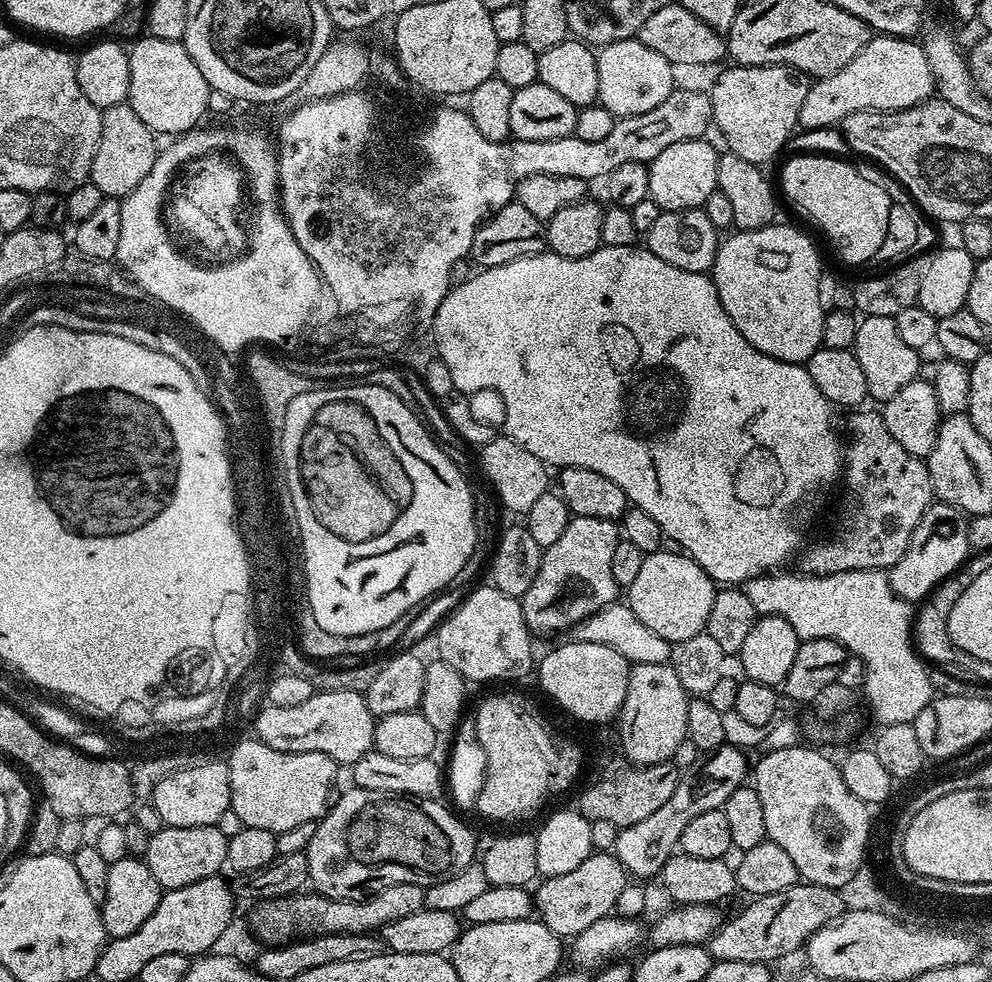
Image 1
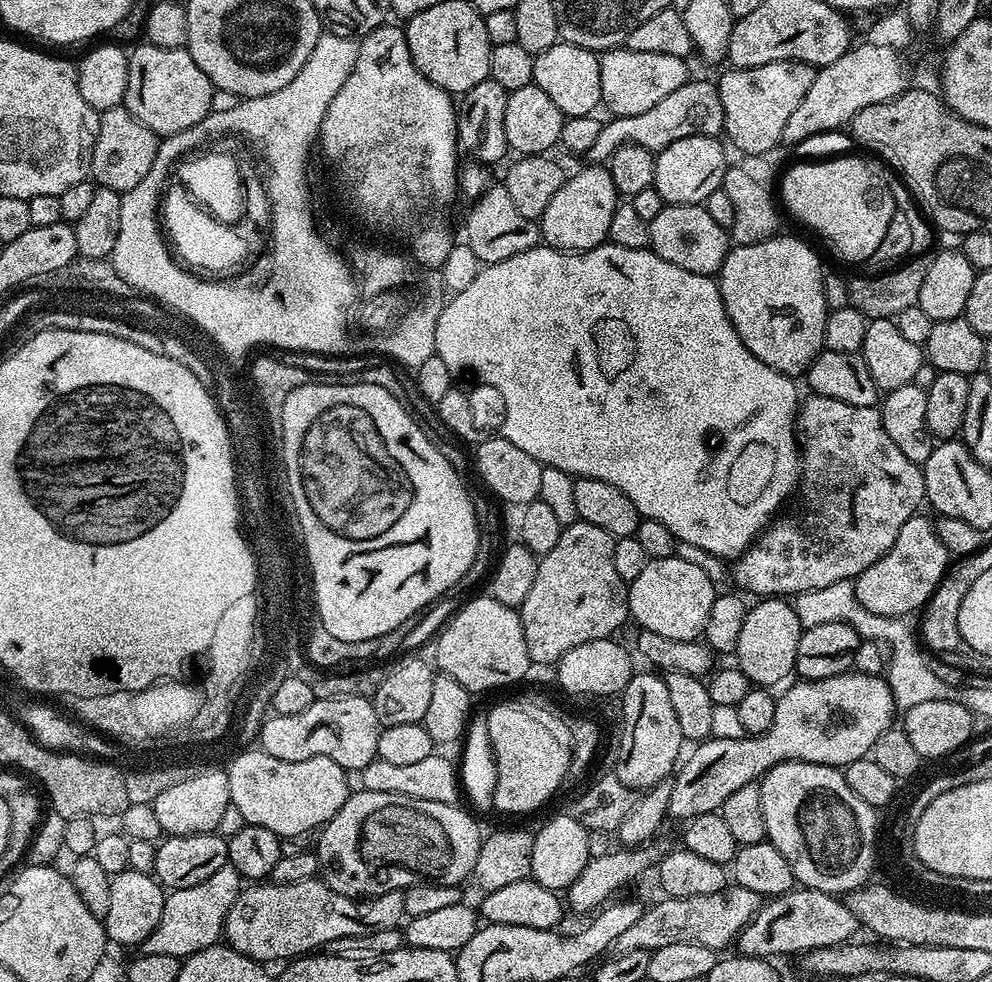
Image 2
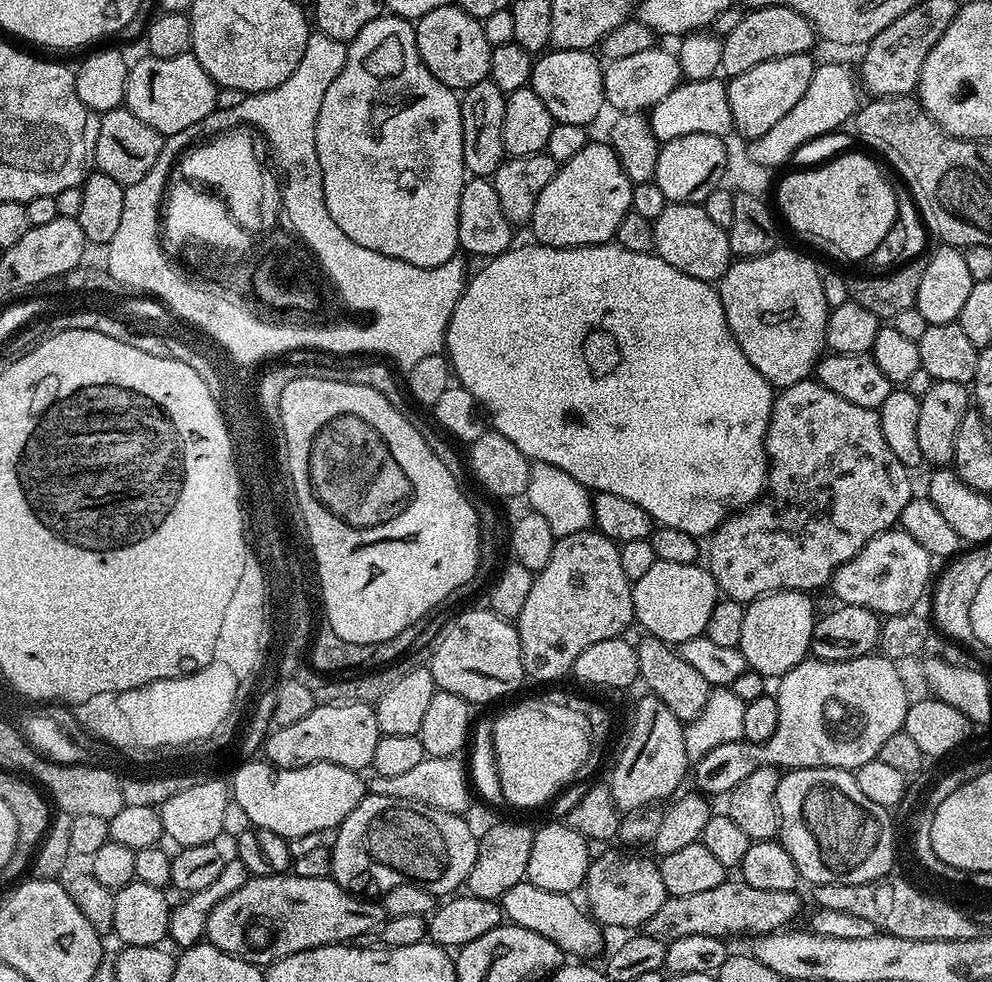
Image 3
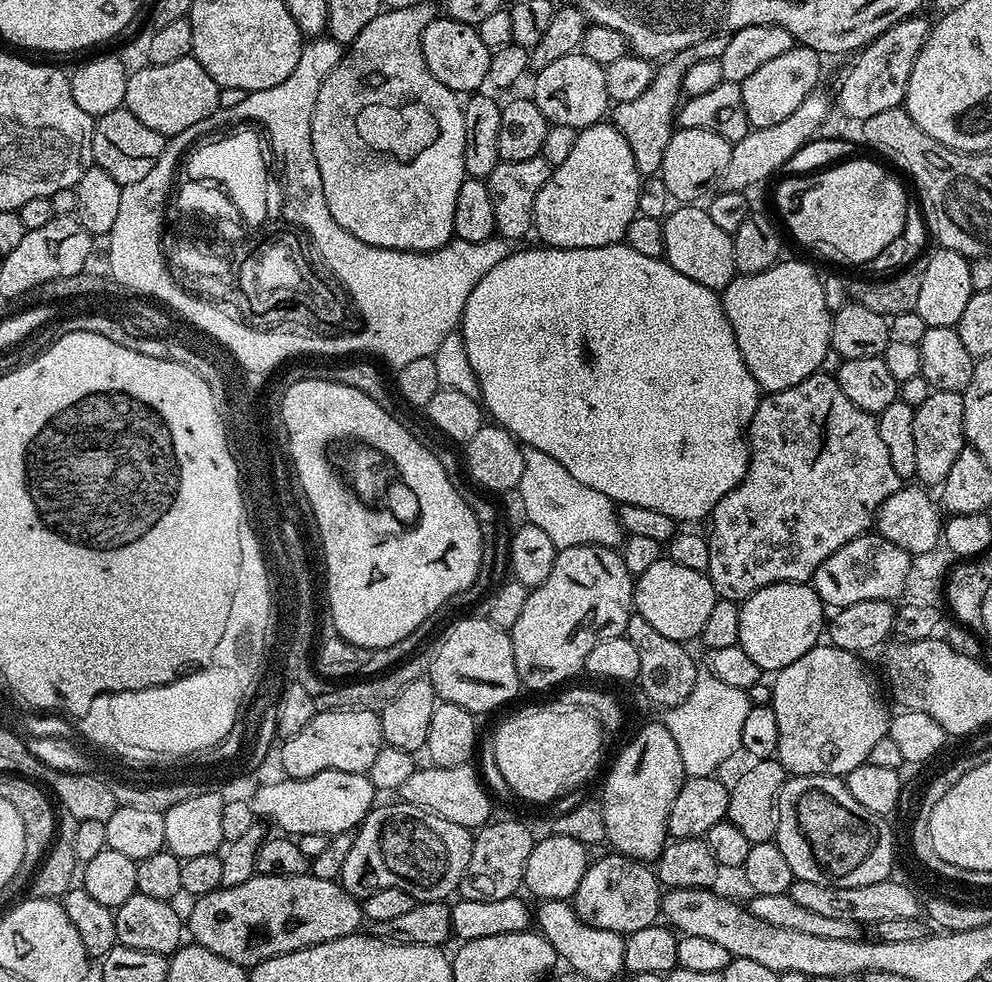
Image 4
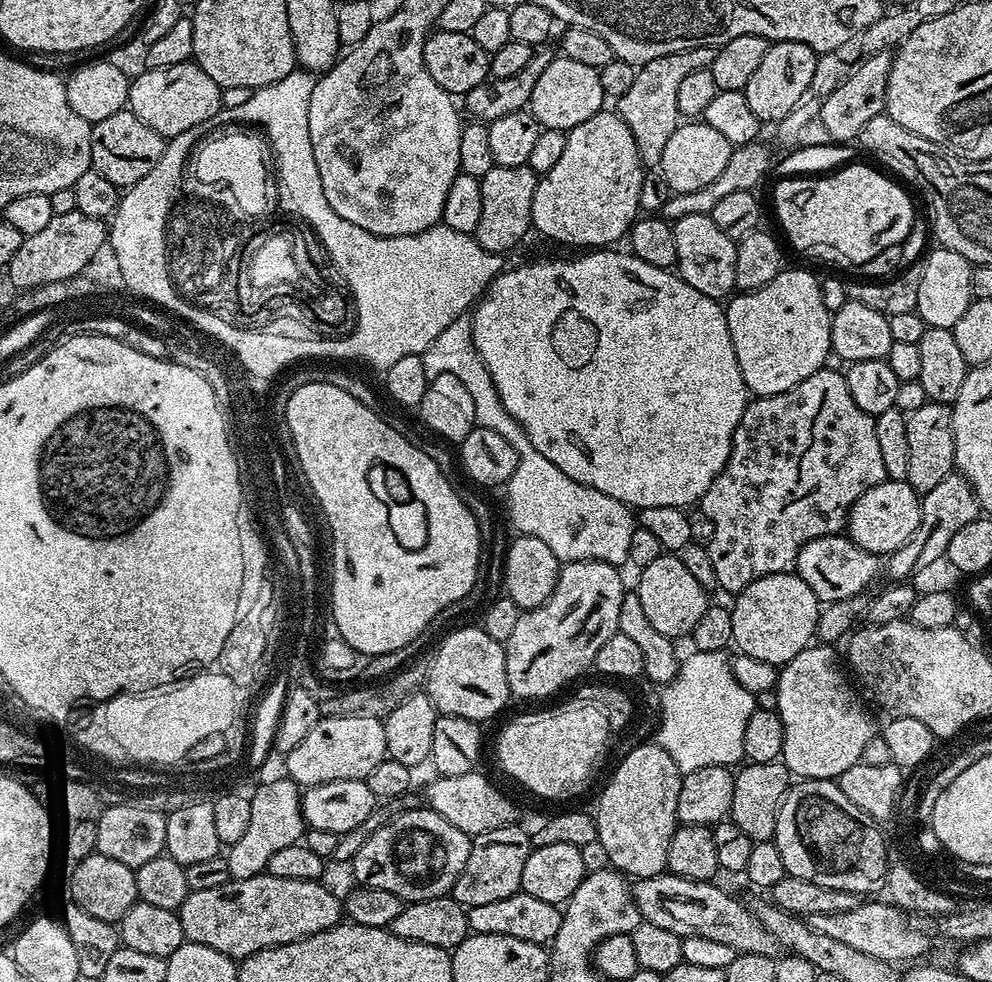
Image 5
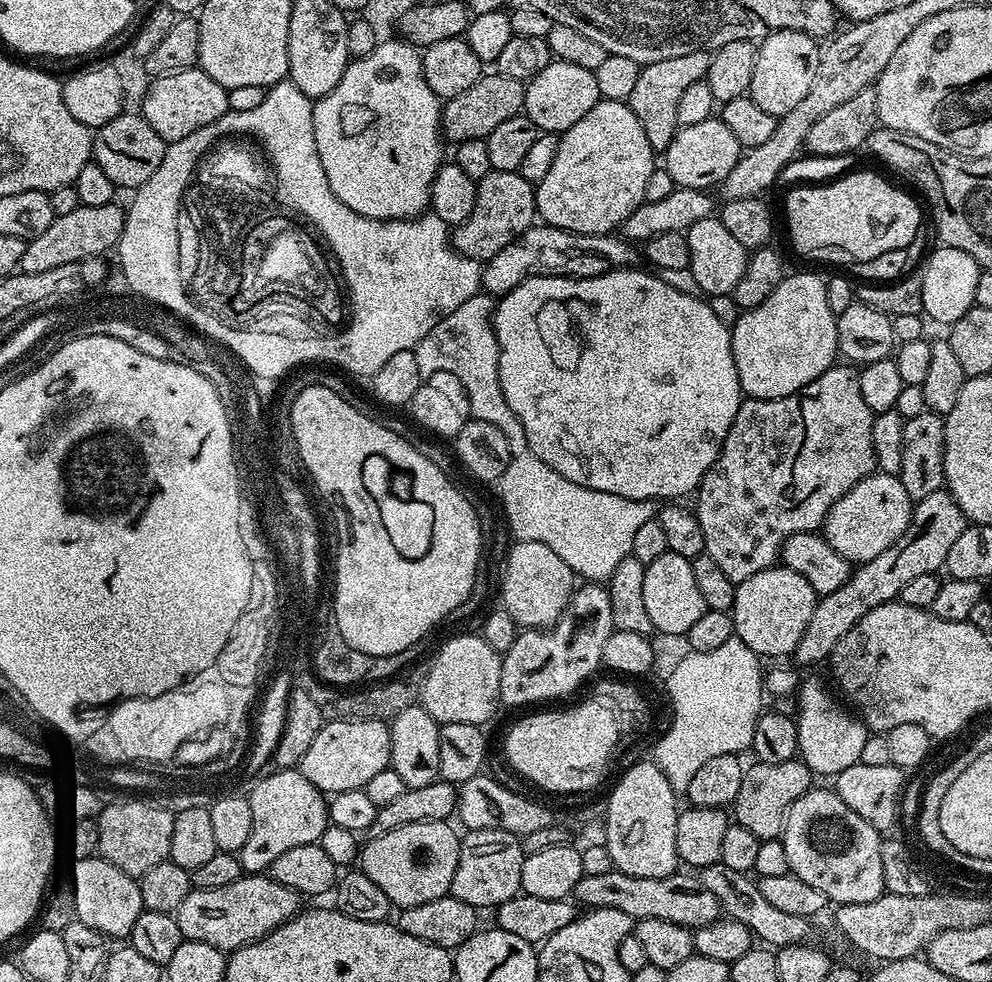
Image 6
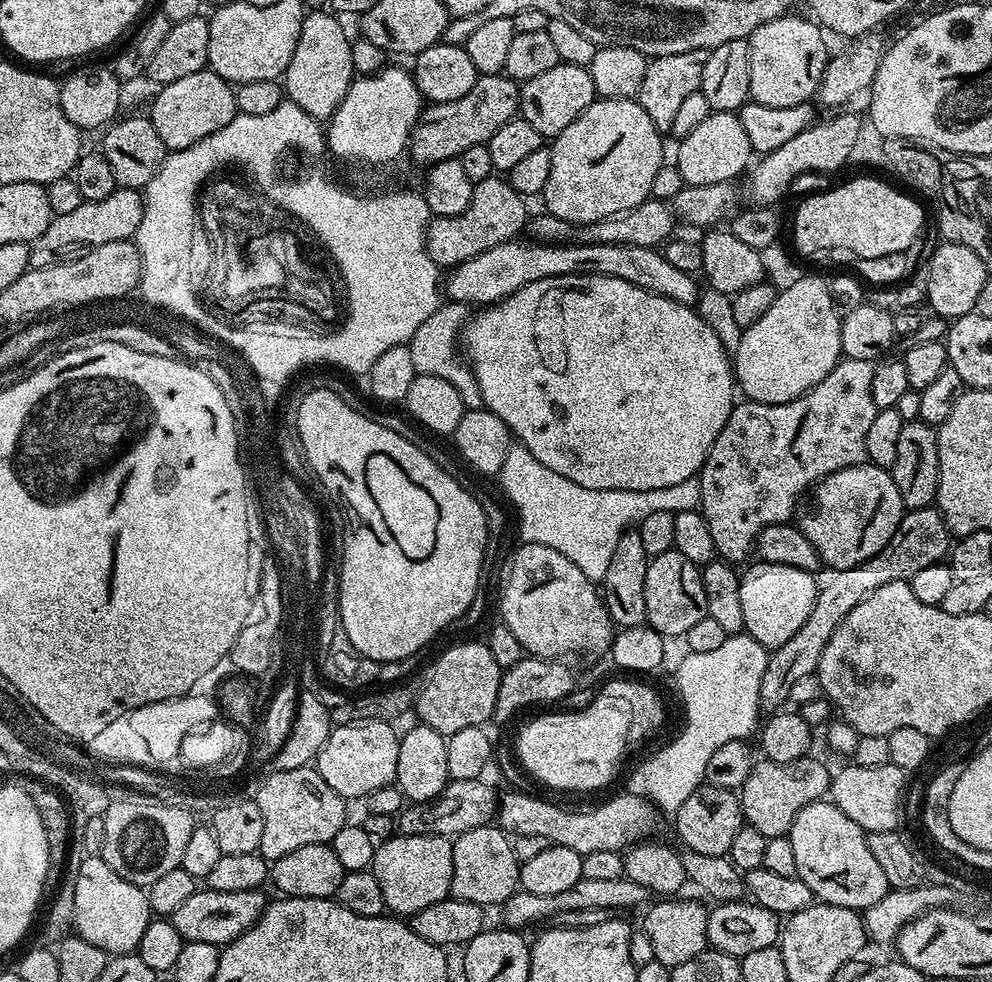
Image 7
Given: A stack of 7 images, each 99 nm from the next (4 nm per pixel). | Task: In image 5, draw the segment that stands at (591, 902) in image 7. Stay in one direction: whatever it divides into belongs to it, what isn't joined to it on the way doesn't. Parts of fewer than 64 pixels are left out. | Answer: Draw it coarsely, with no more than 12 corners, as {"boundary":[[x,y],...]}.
{"boundary":[[661,874],[631,889],[643,923],[738,954],[777,955],[755,911],[716,882]]}

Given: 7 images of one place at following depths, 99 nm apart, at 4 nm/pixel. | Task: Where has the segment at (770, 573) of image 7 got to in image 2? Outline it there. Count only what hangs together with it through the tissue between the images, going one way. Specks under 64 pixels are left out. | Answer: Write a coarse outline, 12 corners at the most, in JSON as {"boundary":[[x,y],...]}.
{"boundary":[[760,598],[735,663],[753,685],[793,675],[802,625],[784,598]]}

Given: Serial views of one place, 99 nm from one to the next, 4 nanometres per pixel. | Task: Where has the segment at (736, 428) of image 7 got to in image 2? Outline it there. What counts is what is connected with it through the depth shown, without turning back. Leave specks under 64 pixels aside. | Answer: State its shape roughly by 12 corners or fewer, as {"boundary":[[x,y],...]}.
{"boundary":[[808,394],[800,501],[730,568],[855,581],[926,500],[879,407]]}

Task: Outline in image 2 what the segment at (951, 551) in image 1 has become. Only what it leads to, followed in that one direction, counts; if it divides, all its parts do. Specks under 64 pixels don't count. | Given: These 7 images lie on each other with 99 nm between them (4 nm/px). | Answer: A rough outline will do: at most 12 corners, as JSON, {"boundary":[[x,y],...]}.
{"boundary":[[911,516],[854,587],[872,614],[919,611],[950,563],[935,523]]}

